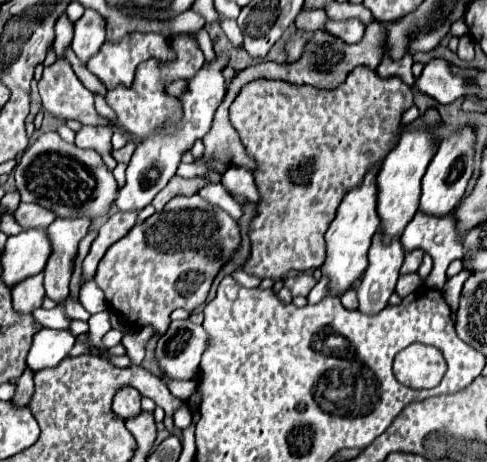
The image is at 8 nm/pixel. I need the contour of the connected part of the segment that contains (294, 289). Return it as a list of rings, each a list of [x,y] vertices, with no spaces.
[[[308,272],[284,280],[284,286],[292,292],[292,296],[306,296],[306,292],[310,292],[310,288],[312,288],[314,284],[316,284],[316,280],[314,280],[312,274],[308,274]]]

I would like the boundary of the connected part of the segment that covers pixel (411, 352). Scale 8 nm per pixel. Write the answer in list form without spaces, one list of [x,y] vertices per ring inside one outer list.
[[[410,344],[394,360],[394,376],[404,386],[432,388],[446,370],[446,360],[440,350],[426,344]]]

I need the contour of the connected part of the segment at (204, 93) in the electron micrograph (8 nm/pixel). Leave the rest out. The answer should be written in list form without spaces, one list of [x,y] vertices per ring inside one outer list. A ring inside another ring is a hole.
[[[218,56],[212,64],[202,66],[202,70],[194,78],[188,80],[188,92],[184,96],[180,96],[182,108],[184,108],[184,118],[180,124],[166,126],[164,134],[154,136],[154,138],[146,138],[136,146],[132,160],[126,168],[126,184],[120,188],[118,198],[116,198],[118,210],[140,212],[144,206],[148,206],[152,202],[152,198],[176,174],[182,152],[190,150],[194,140],[202,138],[210,130],[214,110],[218,108],[218,104],[222,102],[222,96],[226,94],[226,80],[220,74],[220,70],[226,66],[226,60],[228,60],[226,56]]]

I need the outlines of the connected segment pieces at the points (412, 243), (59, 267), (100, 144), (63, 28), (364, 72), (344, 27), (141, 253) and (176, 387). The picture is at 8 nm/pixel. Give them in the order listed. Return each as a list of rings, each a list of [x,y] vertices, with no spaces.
[[[418,212],[412,222],[406,226],[404,234],[400,236],[402,248],[404,252],[412,252],[412,250],[424,250],[426,254],[432,256],[434,260],[433,269],[425,280],[425,286],[434,288],[434,290],[442,290],[446,284],[446,268],[452,260],[462,258],[464,256],[464,246],[462,246],[462,236],[456,234],[454,230],[454,218],[452,216],[442,216],[442,220],[434,220],[434,216],[422,216],[422,212]]]
[[[56,218],[46,230],[52,254],[44,268],[44,288],[46,296],[56,304],[62,304],[70,294],[70,278],[74,274],[78,244],[86,236],[88,226],[90,220],[86,218]]]
[[[84,126],[76,134],[75,144],[79,148],[96,150],[102,156],[104,164],[108,166],[108,169],[113,171],[117,162],[112,158],[110,138],[112,138],[112,130],[106,128],[106,126]]]
[[[64,14],[64,16],[60,16],[60,18],[56,20],[54,30],[56,30],[54,48],[56,48],[58,58],[62,58],[62,50],[72,42],[72,22],[68,20],[68,16],[66,16],[66,14]]]
[[[358,66],[354,68],[346,80],[334,88],[334,90],[320,90],[320,88],[312,88],[308,84],[302,84],[302,86],[296,86],[296,84],[290,84],[290,82],[284,82],[284,80],[266,80],[266,78],[258,78],[258,80],[252,80],[248,82],[240,94],[236,96],[236,100],[232,102],[230,106],[230,122],[232,126],[236,128],[244,148],[246,148],[246,154],[254,160],[256,168],[252,170],[254,174],[254,182],[256,182],[256,188],[260,192],[260,200],[256,202],[256,214],[254,218],[250,220],[250,256],[248,260],[240,266],[240,270],[244,270],[246,274],[250,276],[258,276],[258,278],[270,278],[270,280],[280,280],[284,278],[290,270],[314,270],[314,268],[320,268],[322,260],[324,260],[324,232],[326,228],[330,226],[330,222],[334,220],[334,214],[338,212],[338,206],[340,202],[344,200],[344,196],[362,184],[366,172],[380,164],[388,154],[390,150],[394,150],[394,146],[398,144],[400,136],[402,136],[402,130],[400,130],[400,124],[402,124],[402,114],[414,104],[412,100],[412,90],[406,82],[402,82],[398,76],[390,76],[390,78],[380,78],[376,74],[376,70],[368,68],[368,66]]]
[[[348,18],[348,20],[330,20],[324,30],[328,30],[330,34],[334,36],[342,36],[342,40],[346,40],[348,44],[356,44],[364,38],[364,32],[366,32],[366,26],[358,20],[358,18]]]
[[[178,194],[160,212],[154,212],[148,220],[136,224],[122,240],[108,248],[108,252],[100,260],[94,282],[102,288],[110,308],[124,314],[130,328],[152,324],[156,328],[156,334],[164,334],[168,330],[172,310],[194,310],[206,300],[214,276],[218,274],[220,266],[230,258],[230,254],[238,248],[238,244],[240,228],[230,214],[226,214],[218,206],[208,204],[198,194]]]
[[[162,376],[162,380],[166,383],[170,392],[183,401],[187,401],[197,389],[197,381],[193,379],[188,381],[176,381],[167,380],[166,376]]]

